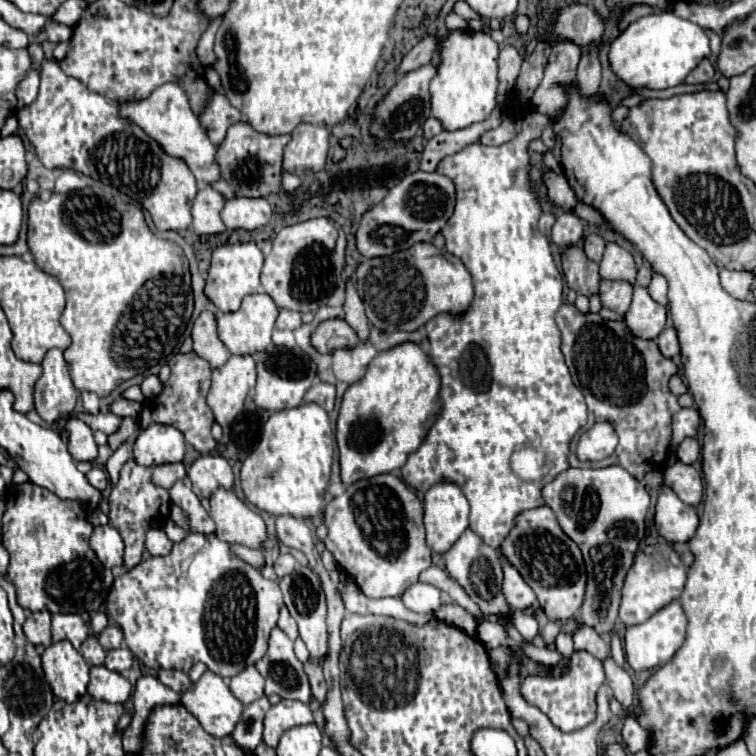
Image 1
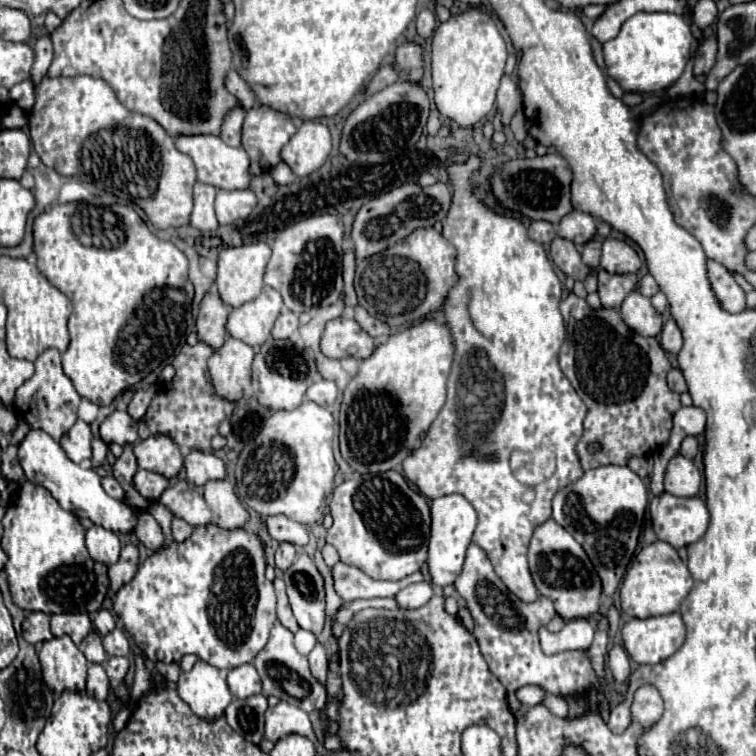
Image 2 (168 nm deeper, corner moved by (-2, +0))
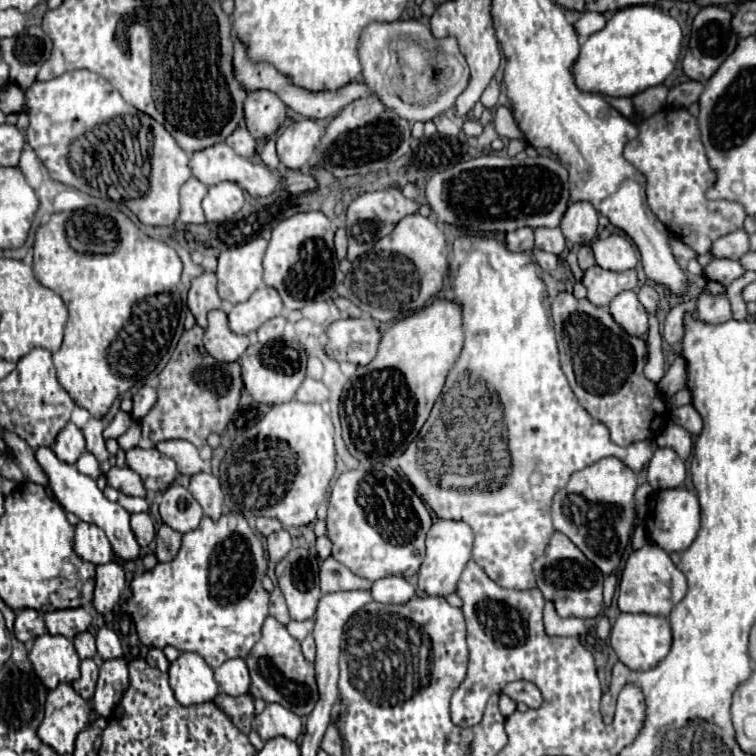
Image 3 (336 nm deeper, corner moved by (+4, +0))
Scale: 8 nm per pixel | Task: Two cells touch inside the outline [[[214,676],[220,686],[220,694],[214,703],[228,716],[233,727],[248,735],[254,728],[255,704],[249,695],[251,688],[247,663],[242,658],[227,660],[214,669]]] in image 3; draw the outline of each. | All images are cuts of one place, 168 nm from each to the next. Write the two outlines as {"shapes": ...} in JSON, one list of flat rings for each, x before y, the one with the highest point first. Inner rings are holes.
{"shapes":[[[242,658,227,660,219,668,214,669,214,676,220,691,229,696,242,696,251,688,247,663]],[[220,691,214,703,228,716,234,728,239,729,245,735,251,733,256,715,254,698,249,693,233,697]]]}

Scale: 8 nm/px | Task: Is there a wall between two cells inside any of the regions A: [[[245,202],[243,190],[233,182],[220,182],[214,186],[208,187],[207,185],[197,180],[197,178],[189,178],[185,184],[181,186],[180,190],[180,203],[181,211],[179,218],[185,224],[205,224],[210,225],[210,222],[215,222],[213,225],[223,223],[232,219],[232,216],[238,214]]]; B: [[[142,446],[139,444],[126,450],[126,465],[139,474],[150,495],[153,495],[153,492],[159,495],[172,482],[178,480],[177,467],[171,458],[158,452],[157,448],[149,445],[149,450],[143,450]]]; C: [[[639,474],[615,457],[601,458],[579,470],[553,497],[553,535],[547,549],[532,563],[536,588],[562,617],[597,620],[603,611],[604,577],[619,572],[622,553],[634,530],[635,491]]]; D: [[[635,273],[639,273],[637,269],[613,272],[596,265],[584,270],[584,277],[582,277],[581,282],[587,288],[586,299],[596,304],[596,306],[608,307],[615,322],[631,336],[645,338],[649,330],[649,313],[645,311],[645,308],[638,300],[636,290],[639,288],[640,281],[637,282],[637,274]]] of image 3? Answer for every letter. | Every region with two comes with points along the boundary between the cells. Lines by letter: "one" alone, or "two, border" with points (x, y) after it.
A: two, border (208, 187), (201, 200), (206, 223)
B: one
C: two, border (554, 531), (560, 531), (604, 576)
D: two, border (635, 290), (621, 291), (608, 306)

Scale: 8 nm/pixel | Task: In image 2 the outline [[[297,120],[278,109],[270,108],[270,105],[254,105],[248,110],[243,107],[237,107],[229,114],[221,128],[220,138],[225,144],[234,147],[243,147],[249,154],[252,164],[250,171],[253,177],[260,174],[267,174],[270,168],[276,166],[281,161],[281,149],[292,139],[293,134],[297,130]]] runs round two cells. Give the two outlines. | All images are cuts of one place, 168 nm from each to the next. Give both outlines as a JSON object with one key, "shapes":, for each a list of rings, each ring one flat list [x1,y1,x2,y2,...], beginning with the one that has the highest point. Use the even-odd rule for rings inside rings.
{"shapes":[[[254,105,246,110,244,123,242,127,242,143,241,147,247,151,252,164,250,171,253,177,260,174,267,174,270,168,276,166,281,161,281,149,292,139,293,134,297,130,297,120,278,109,270,108,270,105]],[[237,107,227,114,220,133,220,138,225,144,241,147,245,113,246,110,243,107]]]}

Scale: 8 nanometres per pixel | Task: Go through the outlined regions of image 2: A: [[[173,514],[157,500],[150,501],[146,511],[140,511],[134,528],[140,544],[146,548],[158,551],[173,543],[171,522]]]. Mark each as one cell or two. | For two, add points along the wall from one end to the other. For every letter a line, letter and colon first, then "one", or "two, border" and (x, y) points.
A: two, border (146, 511), (160, 525), (163, 546)

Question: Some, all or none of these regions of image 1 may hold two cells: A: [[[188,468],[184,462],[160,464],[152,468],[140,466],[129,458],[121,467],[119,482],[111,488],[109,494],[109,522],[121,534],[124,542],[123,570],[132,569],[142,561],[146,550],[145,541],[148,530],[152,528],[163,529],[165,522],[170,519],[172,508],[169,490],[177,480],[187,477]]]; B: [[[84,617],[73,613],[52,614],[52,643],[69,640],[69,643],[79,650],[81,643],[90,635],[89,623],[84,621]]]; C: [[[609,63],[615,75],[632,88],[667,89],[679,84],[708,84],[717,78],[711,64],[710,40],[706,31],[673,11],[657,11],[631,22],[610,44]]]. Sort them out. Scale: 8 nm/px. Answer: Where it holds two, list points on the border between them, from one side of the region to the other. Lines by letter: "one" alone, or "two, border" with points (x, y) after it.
A: two, border (152, 469), (151, 479), (168, 491)
B: one
C: two, border (709, 59), (704, 58), (684, 78), (684, 82)

